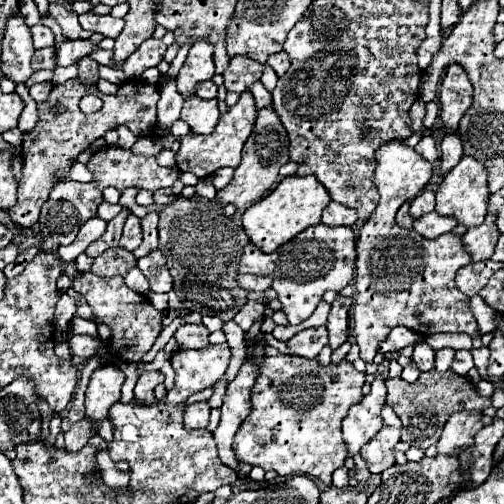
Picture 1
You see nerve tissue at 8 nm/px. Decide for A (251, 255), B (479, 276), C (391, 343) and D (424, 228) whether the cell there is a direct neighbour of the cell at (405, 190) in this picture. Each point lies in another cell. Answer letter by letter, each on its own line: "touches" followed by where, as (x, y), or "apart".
A: touches (355, 257)
B: touches (457, 284)
C: touches (396, 327)
D: touches (428, 237)

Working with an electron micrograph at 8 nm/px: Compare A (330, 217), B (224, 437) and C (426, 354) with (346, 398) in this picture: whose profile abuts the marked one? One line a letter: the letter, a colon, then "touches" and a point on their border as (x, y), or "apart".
A: apart
B: touches (249, 410)
C: apart

